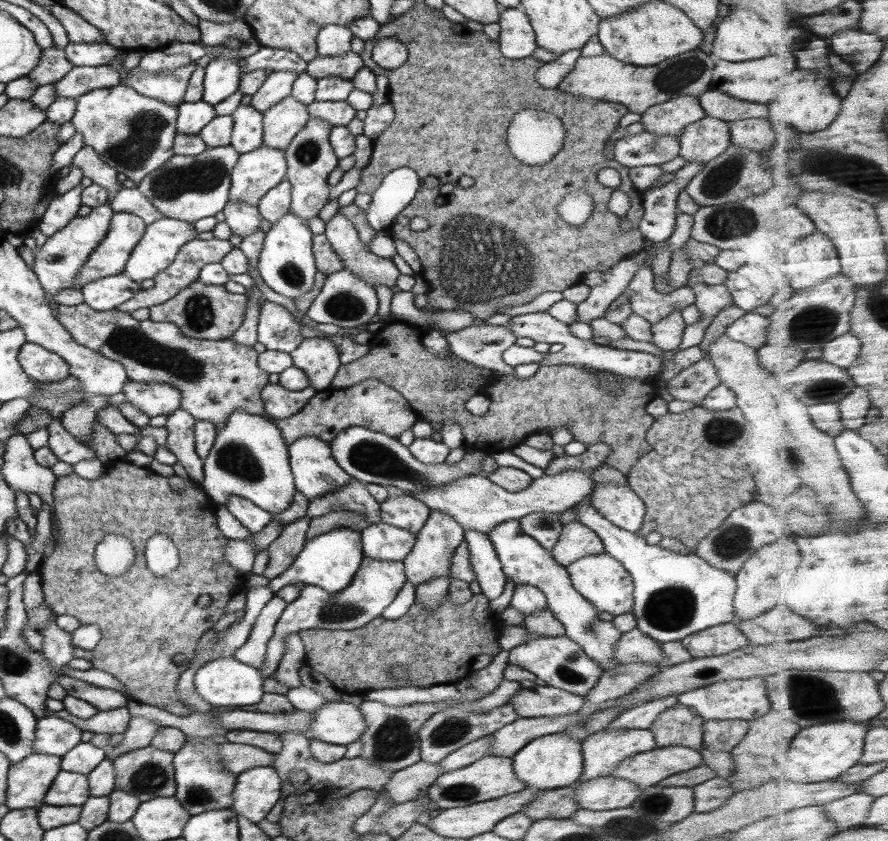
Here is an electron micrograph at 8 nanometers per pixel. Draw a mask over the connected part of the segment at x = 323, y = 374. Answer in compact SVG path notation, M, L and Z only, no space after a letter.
M326 337L303 338L290 357L293 365L308 375L309 386L317 392L330 388L341 365L336 345Z

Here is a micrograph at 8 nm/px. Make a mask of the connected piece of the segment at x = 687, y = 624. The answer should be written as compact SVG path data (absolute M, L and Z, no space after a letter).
M590 503L574 505L577 521L591 528L601 539L605 554L618 560L633 579L632 615L640 632L659 643L682 640L712 626L733 623L736 580L732 573L710 566L694 553L678 554L659 545L648 545L636 533L618 528Z

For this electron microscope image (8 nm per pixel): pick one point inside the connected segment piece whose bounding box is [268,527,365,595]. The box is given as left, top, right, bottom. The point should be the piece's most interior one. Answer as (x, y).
(329, 561)

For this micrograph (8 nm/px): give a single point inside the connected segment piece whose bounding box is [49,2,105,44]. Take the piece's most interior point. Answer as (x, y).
(78, 30)

